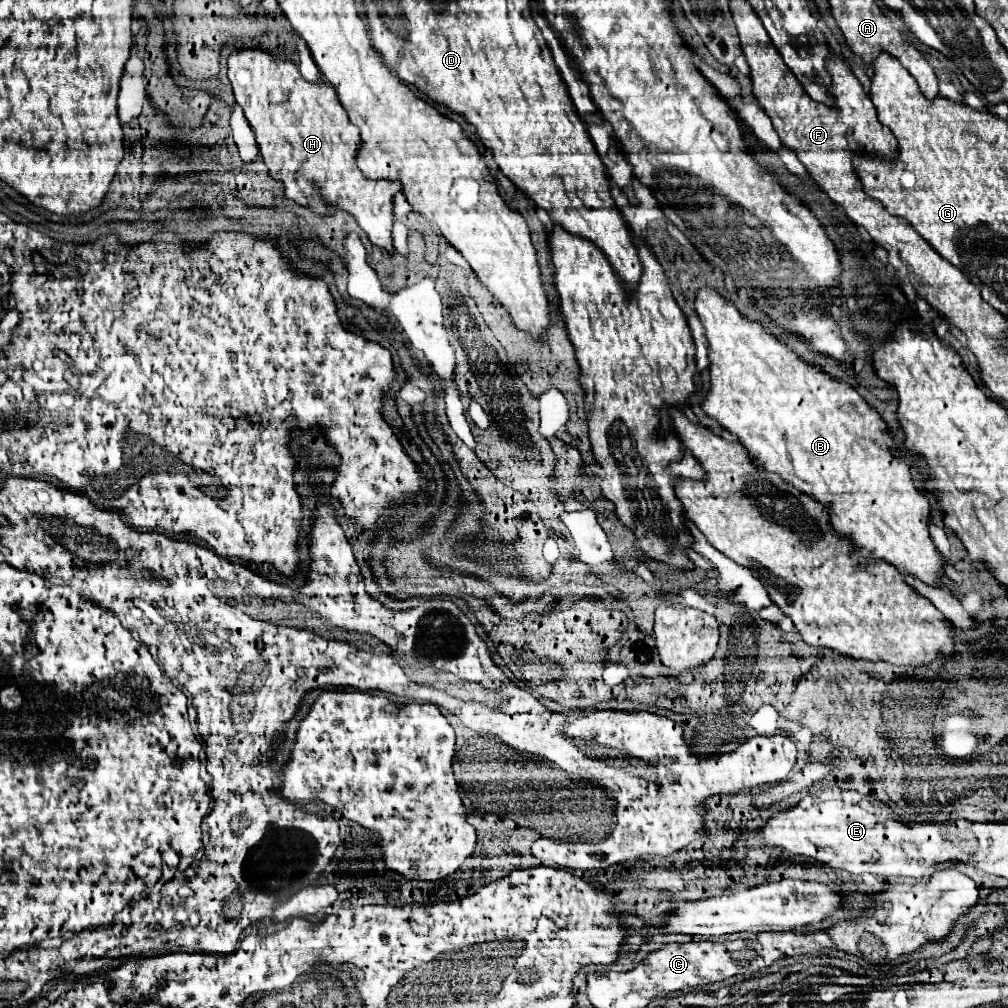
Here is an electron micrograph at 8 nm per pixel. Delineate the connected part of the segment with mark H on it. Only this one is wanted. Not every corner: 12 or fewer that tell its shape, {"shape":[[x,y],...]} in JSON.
{"shape":[[261,47],[227,59],[285,195],[309,183],[393,253],[395,179],[355,165],[333,85]]}

